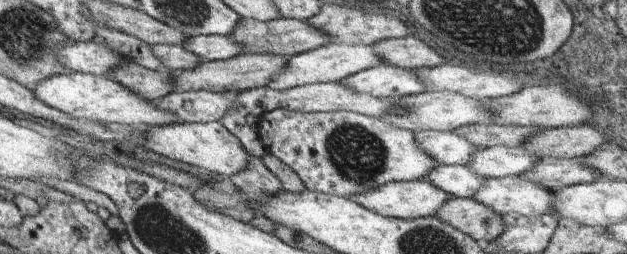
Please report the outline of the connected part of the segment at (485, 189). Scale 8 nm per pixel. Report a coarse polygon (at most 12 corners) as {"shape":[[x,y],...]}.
{"shape":[[519,176],[487,178],[468,198],[502,216],[553,214],[553,192]]}

